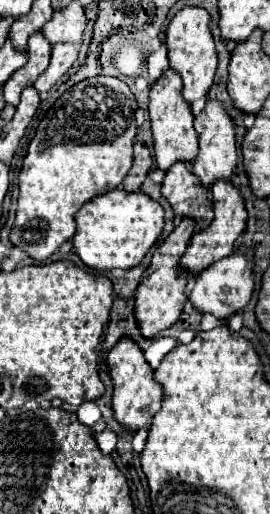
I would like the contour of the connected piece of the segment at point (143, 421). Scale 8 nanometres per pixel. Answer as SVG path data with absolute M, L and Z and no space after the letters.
M122 338L108 354L108 368L110 368L110 378L112 378L112 386L114 386L114 394L112 394L112 410L114 410L114 418L118 424L122 424L128 432L136 432L136 430L148 430L152 416L160 410L160 402L162 402L162 388L160 384L152 378L152 368L148 366L148 362L144 360L142 350L136 346L134 340L130 338Z

